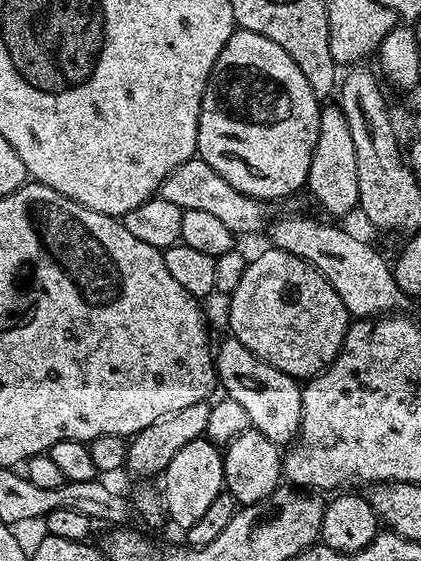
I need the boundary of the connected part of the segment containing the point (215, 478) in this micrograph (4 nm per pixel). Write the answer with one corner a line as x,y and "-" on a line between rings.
206,438
189,442
189,446
181,446
181,450
173,454
173,462
161,473
162,480
161,499
166,519
172,520
179,530
185,530
199,521
209,511
213,498
224,491
223,452

